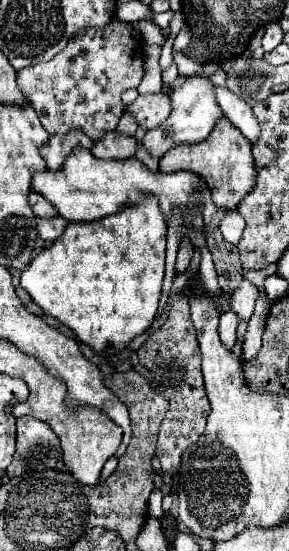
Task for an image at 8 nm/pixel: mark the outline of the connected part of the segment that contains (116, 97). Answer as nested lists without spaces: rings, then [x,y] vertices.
[[[115,18],[105,32],[85,30],[77,38],[71,38],[49,62],[19,70],[17,82],[49,134],[67,134],[79,128],[97,142],[105,132],[113,132],[123,116],[125,106],[121,94],[127,88],[137,88],[143,78],[141,52],[143,44],[133,36],[131,28]]]

